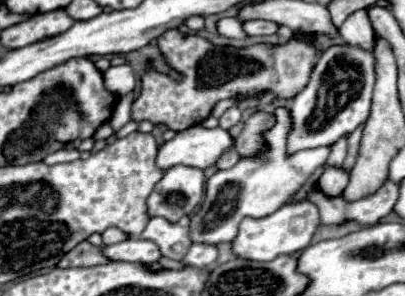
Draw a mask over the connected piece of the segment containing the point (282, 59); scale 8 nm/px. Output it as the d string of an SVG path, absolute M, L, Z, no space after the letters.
M171 29L169 33L163 33L159 37L159 51L163 53L167 65L171 69L175 69L177 73L181 73L181 77L185 77L185 83L173 83L167 75L161 75L157 71L147 71L143 77L143 89L139 99L133 103L131 109L131 117L133 121L151 121L151 123L163 123L173 131L183 131L187 127L193 127L201 121L205 121L211 113L211 109L215 107L217 101L221 99L241 99L247 101L263 91L271 91L275 97L279 99L293 99L297 97L297 93L301 93L301 89L305 89L305 85L309 83L309 75L315 67L317 61L317 47L313 43L309 43L305 39L303 33L293 33L293 37L281 45L267 45L267 43L257 43L251 47L243 47L243 49L235 49L235 47L217 47L211 41L207 41L205 37L199 35L183 35L179 29Z

